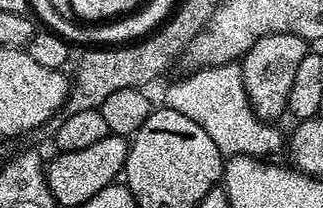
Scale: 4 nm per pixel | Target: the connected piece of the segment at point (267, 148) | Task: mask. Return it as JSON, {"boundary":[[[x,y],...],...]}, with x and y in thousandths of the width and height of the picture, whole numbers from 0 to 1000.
{"boundary":[[[697,298],[690,317],[628,317],[588,346],[579,375],[539,394],[514,433],[511,524],[542,529],[582,558],[644,654],[656,654],[669,712],[703,764],[808,760],[848,750],[861,716],[876,716],[879,644],[858,625],[858,601],[814,577],[786,543],[774,466],[755,423],[746,313]]]}

